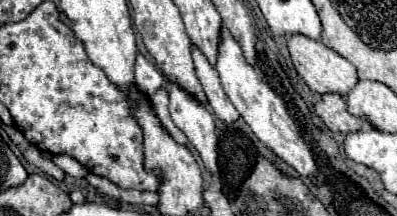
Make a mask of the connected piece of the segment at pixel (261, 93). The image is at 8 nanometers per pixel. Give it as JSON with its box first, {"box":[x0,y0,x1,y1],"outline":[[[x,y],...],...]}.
{"box":[217,28,317,178],"outline":[[[221,28],[221,44],[219,44],[219,58],[217,58],[217,72],[223,84],[225,94],[229,96],[231,104],[237,108],[241,118],[251,126],[253,134],[275,154],[279,156],[285,164],[295,168],[301,178],[315,178],[317,176],[317,166],[313,160],[313,154],[309,146],[303,142],[299,136],[299,128],[295,120],[289,116],[283,100],[257,76],[255,68],[249,66],[243,58],[241,46],[233,40],[227,28]]]}

